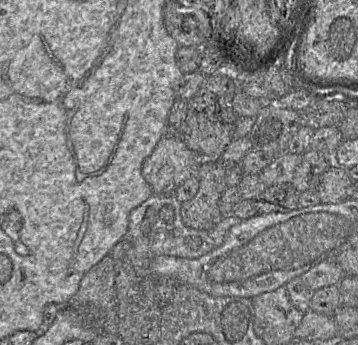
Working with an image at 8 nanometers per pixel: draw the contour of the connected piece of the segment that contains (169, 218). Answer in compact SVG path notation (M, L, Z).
M155 194L132 209L129 214L129 239L137 253L153 259L158 256L173 256L186 259L197 259L220 247L230 229L242 222L239 217L229 214L211 230L195 230L187 227L181 218L181 202L174 194Z

